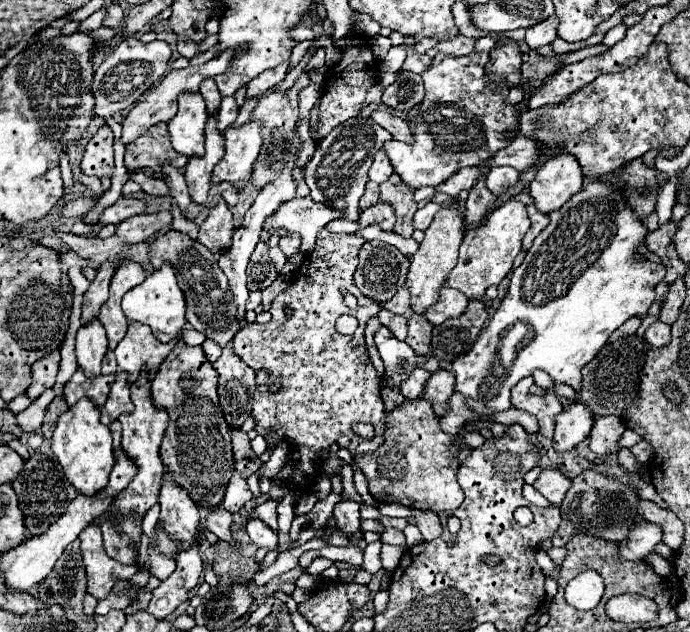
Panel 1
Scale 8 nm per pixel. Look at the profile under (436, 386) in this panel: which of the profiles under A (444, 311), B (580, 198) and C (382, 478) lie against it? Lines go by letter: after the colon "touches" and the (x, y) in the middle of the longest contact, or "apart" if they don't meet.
A: apart
B: touches (455, 379)
C: touches (431, 407)

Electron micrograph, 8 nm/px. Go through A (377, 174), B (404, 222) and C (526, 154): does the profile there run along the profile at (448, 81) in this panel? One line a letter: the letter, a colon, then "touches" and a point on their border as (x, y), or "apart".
A: touches (389, 159)
B: touches (404, 182)
C: touches (500, 149)

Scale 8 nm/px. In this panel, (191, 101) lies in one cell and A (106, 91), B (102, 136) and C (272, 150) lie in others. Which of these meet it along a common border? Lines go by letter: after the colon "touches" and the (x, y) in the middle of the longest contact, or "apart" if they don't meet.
A: apart
B: apart
C: apart

